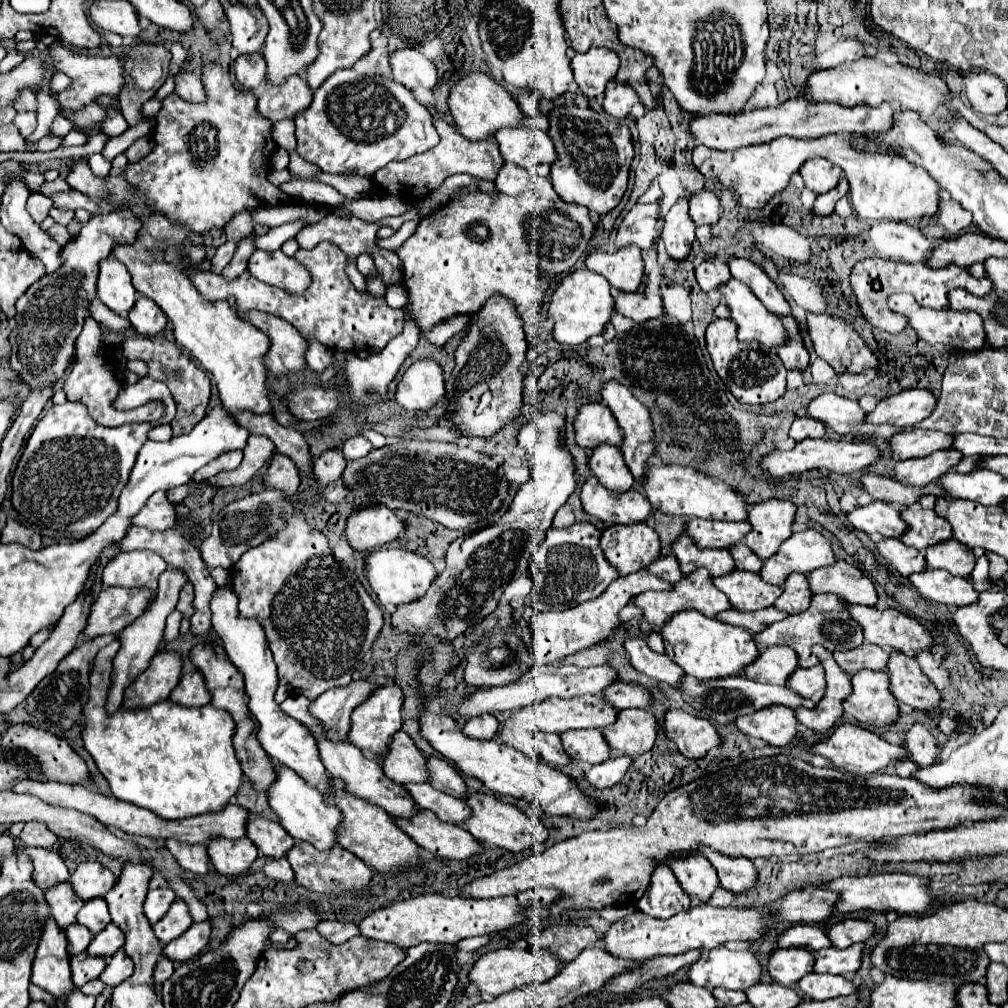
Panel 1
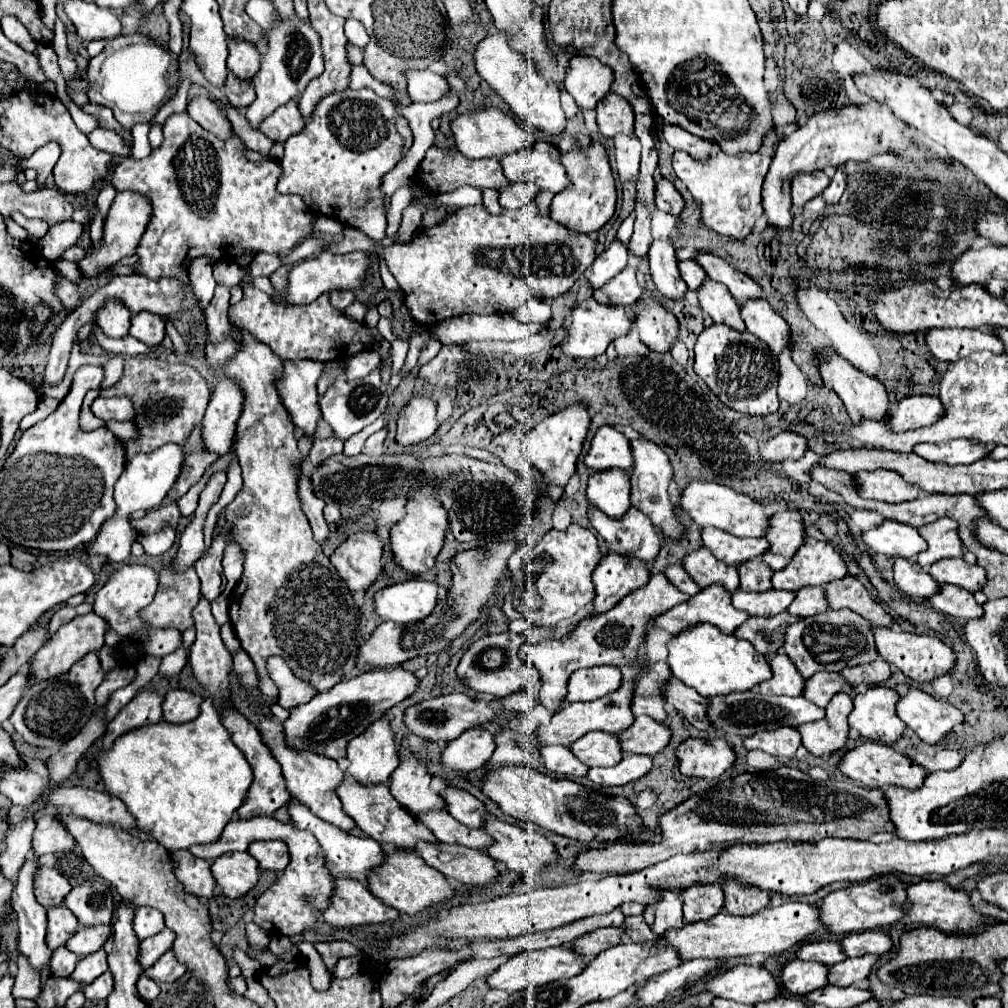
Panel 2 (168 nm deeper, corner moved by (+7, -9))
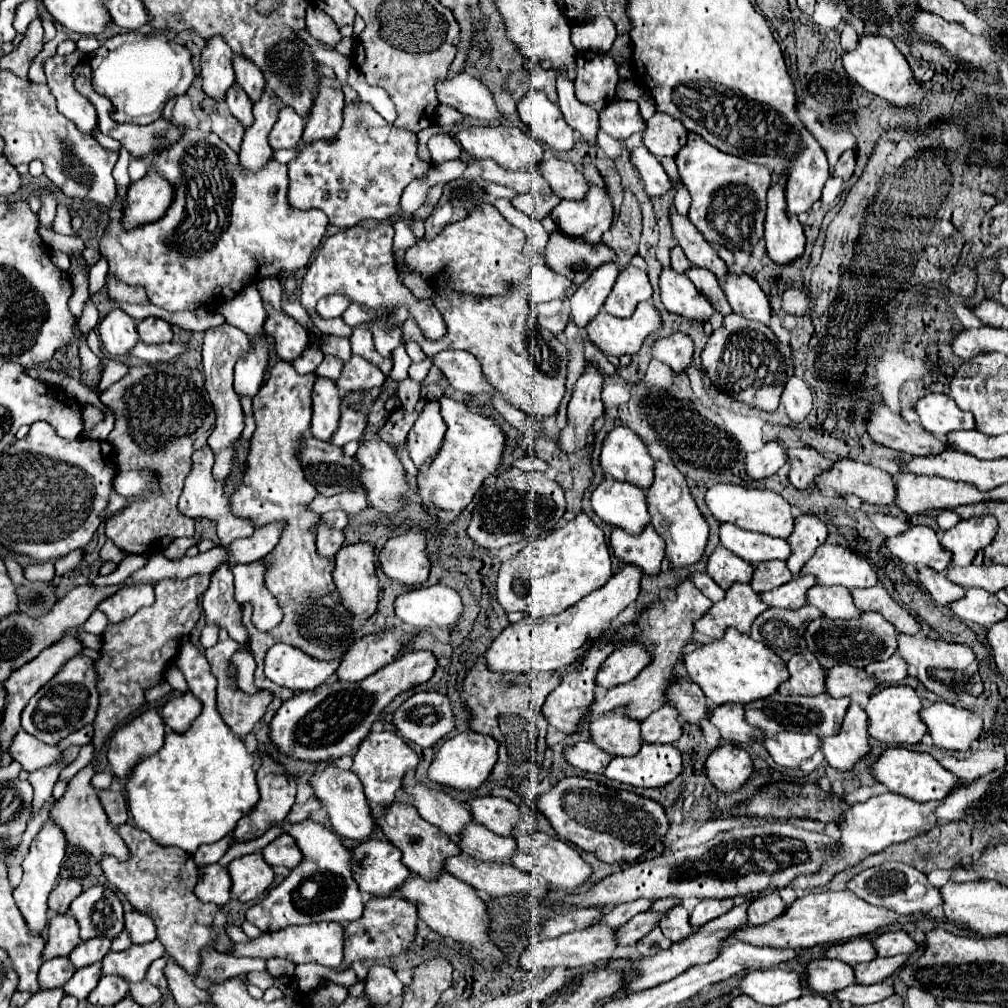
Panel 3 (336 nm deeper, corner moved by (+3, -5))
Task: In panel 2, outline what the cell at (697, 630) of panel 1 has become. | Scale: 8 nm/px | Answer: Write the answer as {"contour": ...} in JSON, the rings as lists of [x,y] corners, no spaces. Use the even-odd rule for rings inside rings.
{"contour":[[[698,624],[668,642],[668,664],[672,674],[694,688],[700,696],[726,696],[732,692],[748,692],[772,676],[766,656],[758,654],[752,644],[734,634],[718,632],[714,624]]]}

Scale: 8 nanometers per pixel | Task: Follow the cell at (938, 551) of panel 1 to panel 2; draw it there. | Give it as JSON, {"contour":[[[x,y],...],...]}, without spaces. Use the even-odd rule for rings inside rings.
{"contour":[[[938,560],[930,566],[930,576],[938,584],[954,584],[968,592],[978,592],[986,586],[986,570],[978,564],[968,564],[964,560]]]}

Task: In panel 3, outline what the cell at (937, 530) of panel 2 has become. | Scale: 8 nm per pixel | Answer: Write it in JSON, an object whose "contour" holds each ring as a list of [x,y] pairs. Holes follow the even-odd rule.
{"contour":[[[990,514],[960,520],[954,528],[942,532],[940,544],[952,554],[954,566],[968,566],[978,550],[984,550],[996,534],[998,522]]]}

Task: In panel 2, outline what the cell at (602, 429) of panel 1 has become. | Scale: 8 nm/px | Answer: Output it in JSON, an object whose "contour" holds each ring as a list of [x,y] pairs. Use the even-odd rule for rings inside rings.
{"contour":[[[602,426],[594,440],[592,448],[586,456],[586,466],[596,472],[606,472],[610,468],[628,470],[634,466],[630,440],[612,426]]]}

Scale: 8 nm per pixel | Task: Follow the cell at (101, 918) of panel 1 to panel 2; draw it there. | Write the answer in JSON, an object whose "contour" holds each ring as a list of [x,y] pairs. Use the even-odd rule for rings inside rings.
{"contour":[[[102,926],[102,928],[80,928],[78,934],[74,934],[66,948],[70,948],[70,952],[74,952],[80,960],[98,952],[104,942],[110,938],[110,926]]]}

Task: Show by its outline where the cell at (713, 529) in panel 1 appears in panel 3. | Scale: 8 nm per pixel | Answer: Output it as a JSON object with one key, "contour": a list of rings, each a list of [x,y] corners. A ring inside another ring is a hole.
{"contour":[[[720,524],[720,544],[750,564],[786,560],[790,556],[790,546],[786,540],[742,530],[734,524]]]}

